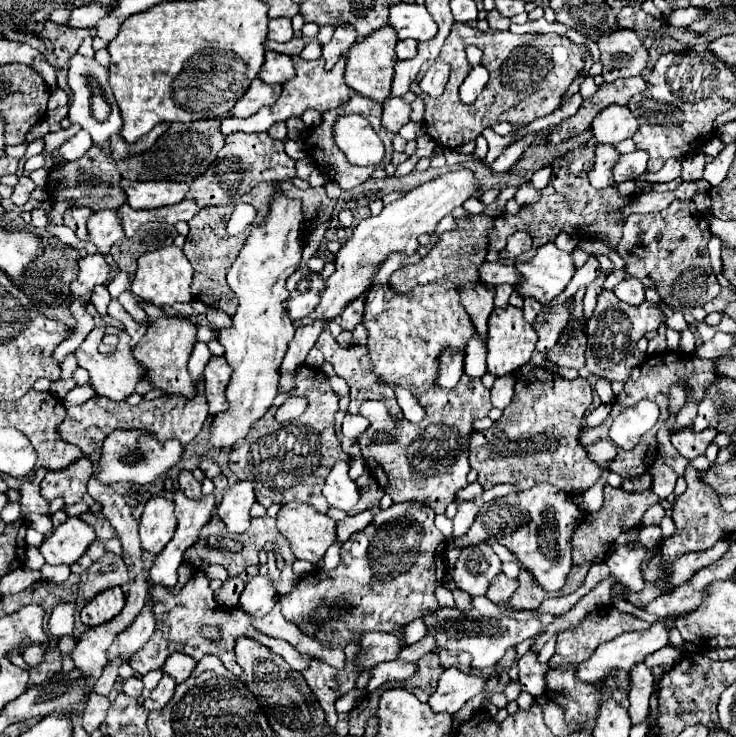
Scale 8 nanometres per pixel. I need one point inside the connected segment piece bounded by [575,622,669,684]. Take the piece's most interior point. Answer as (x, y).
(624, 653)

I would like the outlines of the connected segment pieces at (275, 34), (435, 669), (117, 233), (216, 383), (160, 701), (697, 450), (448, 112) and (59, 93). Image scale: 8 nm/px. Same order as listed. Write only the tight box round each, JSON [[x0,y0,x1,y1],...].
[[269,18,293,42],[405,652,443,702],[87,210,123,256],[205,356,231,414],[143,676,175,710],[671,426,717,460],[411,24,585,148],[47,88,70,110]]

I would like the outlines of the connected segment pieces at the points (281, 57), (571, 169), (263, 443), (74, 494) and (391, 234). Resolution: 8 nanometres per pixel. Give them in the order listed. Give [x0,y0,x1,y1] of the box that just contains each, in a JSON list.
[[259,50,295,84],[487,144,627,248],[229,366,347,514],[41,458,91,506],[293,170,479,328]]

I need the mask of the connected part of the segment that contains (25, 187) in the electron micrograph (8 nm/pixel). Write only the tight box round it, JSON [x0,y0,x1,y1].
[11,176,37,206]

